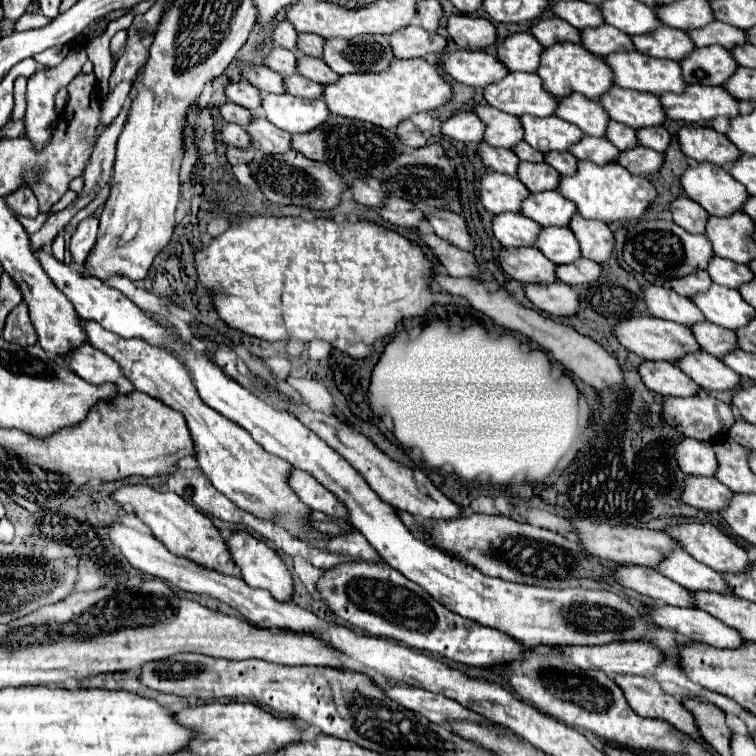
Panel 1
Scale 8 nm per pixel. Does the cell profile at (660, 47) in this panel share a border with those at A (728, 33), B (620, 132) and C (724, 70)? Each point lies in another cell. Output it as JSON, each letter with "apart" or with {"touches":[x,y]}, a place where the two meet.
{"A":{"touches":[691,39]},"B":"apart","C":{"touches":[688,54]}}

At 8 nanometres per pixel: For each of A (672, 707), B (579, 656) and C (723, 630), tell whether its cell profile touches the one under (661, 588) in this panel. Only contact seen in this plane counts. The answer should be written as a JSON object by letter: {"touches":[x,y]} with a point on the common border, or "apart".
{"A":"apart","B":"apart","C":{"touches":[675,605]}}

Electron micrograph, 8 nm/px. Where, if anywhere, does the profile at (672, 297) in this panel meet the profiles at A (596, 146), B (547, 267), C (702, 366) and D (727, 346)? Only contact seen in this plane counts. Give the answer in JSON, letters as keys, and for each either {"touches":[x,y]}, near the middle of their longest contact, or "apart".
{"A":"apart","B":"apart","C":"apart","D":{"touches":[698,322]}}

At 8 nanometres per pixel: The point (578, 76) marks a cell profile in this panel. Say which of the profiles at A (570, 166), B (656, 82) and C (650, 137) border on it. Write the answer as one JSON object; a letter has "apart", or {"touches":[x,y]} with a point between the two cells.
{"A":"apart","B":{"touches":[611,70]},"C":"apart"}

